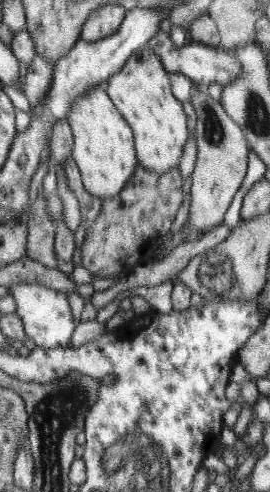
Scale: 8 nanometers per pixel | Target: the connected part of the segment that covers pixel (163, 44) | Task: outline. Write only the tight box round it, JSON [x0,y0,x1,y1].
[145,29,242,87]

